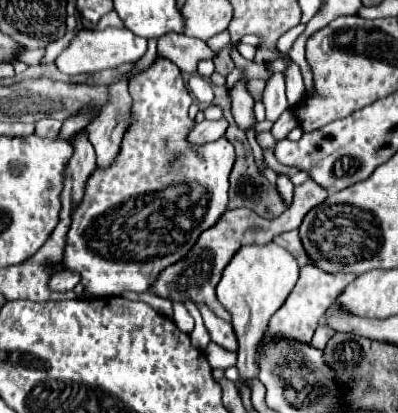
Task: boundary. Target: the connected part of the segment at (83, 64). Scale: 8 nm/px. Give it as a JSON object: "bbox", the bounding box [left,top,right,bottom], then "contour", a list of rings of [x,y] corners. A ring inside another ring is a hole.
{"bbox":[57,27,147,75],"contour":[[[109,27],[105,31],[79,31],[77,37],[71,41],[71,45],[57,57],[59,71],[67,75],[79,75],[79,73],[95,73],[101,69],[115,69],[123,63],[133,63],[141,59],[147,51],[147,39],[131,33],[127,27]]]}

